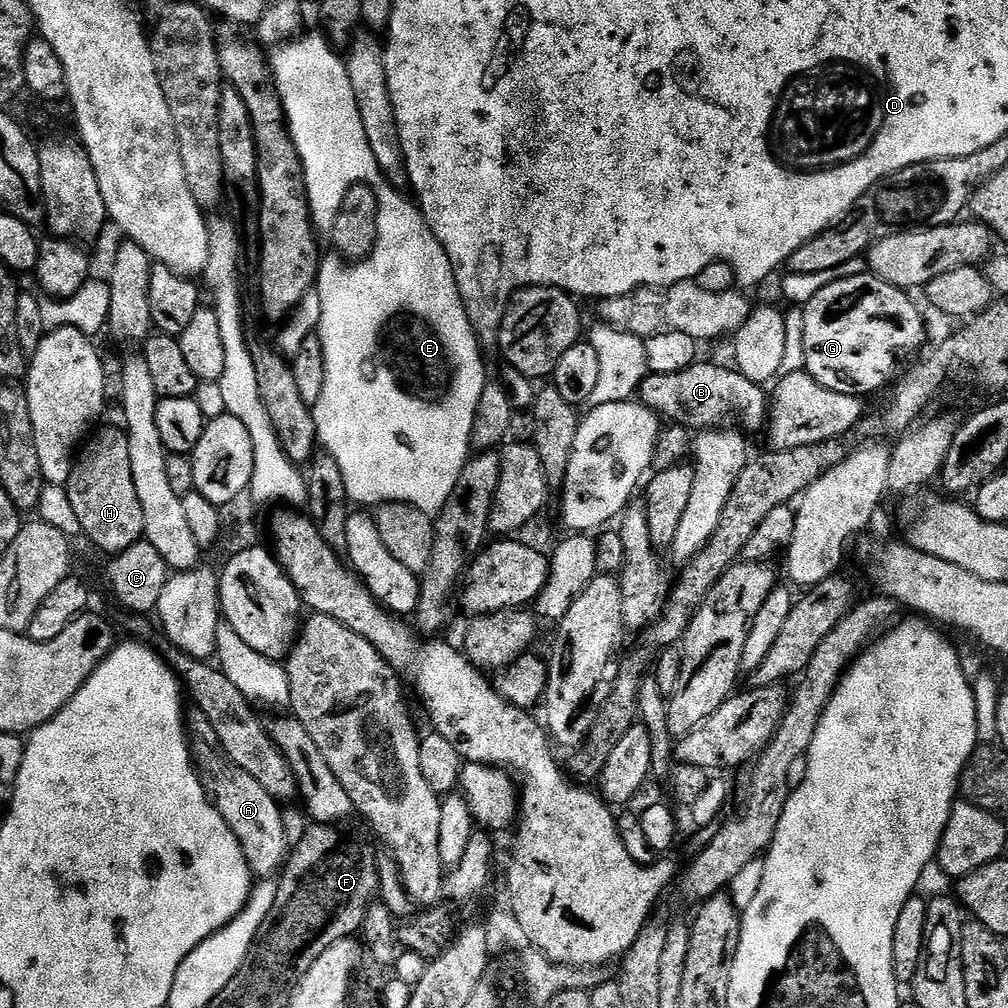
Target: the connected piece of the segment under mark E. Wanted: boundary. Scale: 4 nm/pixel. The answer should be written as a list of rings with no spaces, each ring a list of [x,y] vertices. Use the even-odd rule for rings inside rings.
[[[301,35],[299,38],[281,43],[275,49],[277,52],[273,56],[271,53],[272,83],[280,99],[280,105],[284,108],[288,137],[292,140],[296,155],[300,159],[300,167],[304,173],[304,195],[308,201],[309,209],[313,213],[328,212],[327,214],[334,214],[342,206],[342,198],[348,193],[349,188],[353,188],[356,184],[367,184],[376,193],[376,241],[371,254],[364,260],[353,263],[351,266],[339,259],[336,259],[337,261],[328,260],[325,264],[323,261],[316,273],[314,291],[320,299],[318,339],[320,350],[324,355],[322,394],[312,408],[312,420],[316,423],[316,438],[319,447],[338,464],[346,494],[353,505],[412,504],[423,512],[439,514],[447,506],[450,494],[458,483],[458,474],[462,474],[464,464],[470,458],[474,414],[478,410],[478,398],[482,398],[482,390],[486,383],[484,356],[480,353],[482,345],[475,330],[470,326],[470,318],[462,306],[462,298],[458,294],[458,286],[446,250],[440,245],[434,233],[428,229],[428,224],[424,221],[424,215],[420,213],[419,207],[411,199],[408,201],[400,193],[399,187],[386,182],[378,162],[366,142],[366,130],[362,130],[362,118],[358,114],[358,102],[354,102],[354,90],[350,86],[345,57],[341,53],[340,56],[336,53],[339,51],[333,47],[327,35],[319,35]]]

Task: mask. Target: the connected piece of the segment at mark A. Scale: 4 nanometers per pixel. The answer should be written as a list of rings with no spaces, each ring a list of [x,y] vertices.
[[[189,711],[186,716],[186,732],[190,737],[194,763],[202,777],[204,791],[208,793],[218,814],[222,814],[228,829],[238,838],[253,877],[275,877],[285,867],[290,856],[290,838],[284,829],[281,805],[270,794],[266,794],[266,790],[262,790],[262,786],[258,786],[250,774],[230,763],[206,714]]]

